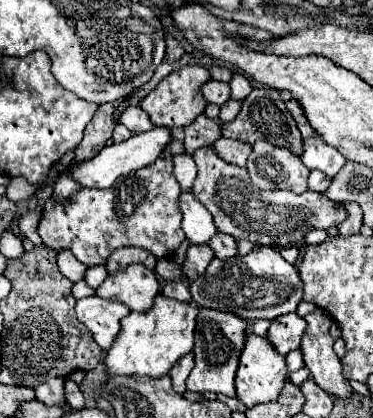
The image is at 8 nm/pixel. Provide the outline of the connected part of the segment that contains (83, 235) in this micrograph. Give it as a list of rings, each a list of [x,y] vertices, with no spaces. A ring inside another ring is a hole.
[[[161,155],[153,165],[119,177],[109,189],[79,189],[65,201],[47,199],[41,207],[37,233],[47,247],[69,249],[87,267],[105,265],[115,249],[129,245],[143,247],[155,257],[171,257],[185,239],[179,225],[179,193],[171,155]],[[143,189],[147,191],[145,199]]]

